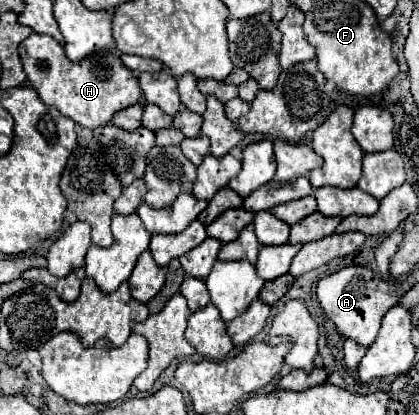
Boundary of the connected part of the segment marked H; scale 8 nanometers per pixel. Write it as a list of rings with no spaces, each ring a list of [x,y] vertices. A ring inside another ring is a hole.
[[[31,34],[21,42],[19,54],[27,80],[31,82],[31,88],[39,94],[39,98],[45,100],[47,106],[57,106],[63,116],[85,128],[99,128],[103,124],[109,124],[119,110],[137,104],[141,98],[137,78],[121,64],[119,56],[115,56],[115,50],[95,54],[75,64],[67,60],[65,50],[57,40],[45,34]]]

